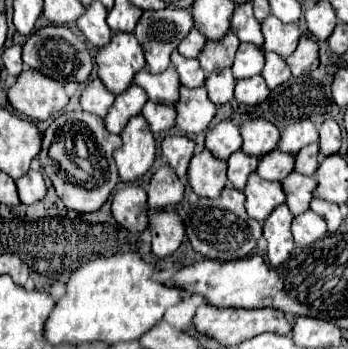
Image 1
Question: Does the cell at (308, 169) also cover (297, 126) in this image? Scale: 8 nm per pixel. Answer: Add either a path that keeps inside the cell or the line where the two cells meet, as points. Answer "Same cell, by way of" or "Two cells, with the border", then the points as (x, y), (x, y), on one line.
Two cells, with the border (295, 156), (296, 153), (299, 153), (300, 149), (303, 149), (306, 145), (317, 143)

